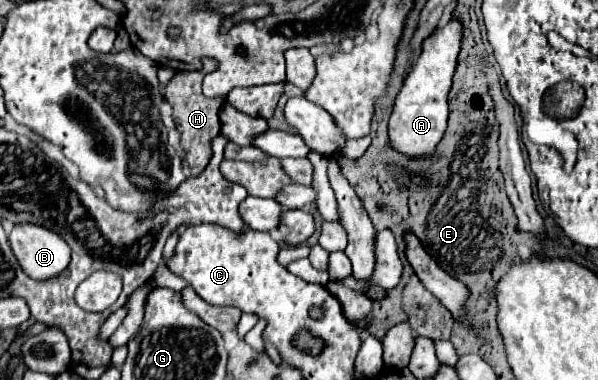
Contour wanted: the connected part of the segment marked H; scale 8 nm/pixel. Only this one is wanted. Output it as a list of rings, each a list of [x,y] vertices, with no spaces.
[[[179,71],[173,75],[173,79],[163,87],[163,97],[171,103],[173,107],[173,121],[175,127],[181,135],[181,149],[185,153],[185,161],[191,167],[189,173],[191,177],[199,175],[209,159],[211,159],[211,139],[215,135],[219,135],[221,131],[221,123],[219,123],[219,109],[223,105],[223,99],[219,97],[205,97],[201,93],[201,75],[195,71]]]

